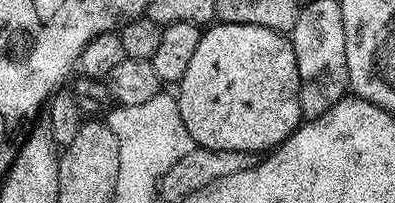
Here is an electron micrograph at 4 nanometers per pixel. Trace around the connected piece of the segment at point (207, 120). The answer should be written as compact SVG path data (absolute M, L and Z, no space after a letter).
M223 22L205 27L190 62L186 62L178 88L175 100L182 124L198 148L264 154L292 135L302 120L300 103L296 100L298 81L292 45L281 33L269 28Z

